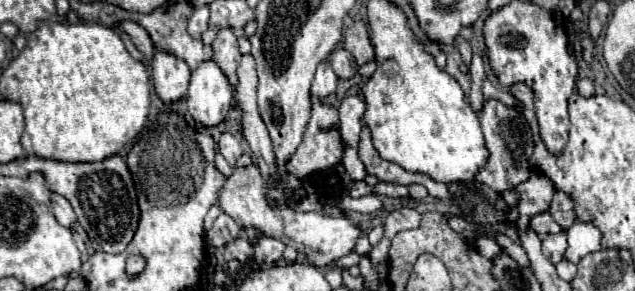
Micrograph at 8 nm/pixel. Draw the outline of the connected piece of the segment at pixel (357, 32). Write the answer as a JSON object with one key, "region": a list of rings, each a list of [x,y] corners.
{"region":[[[362,20],[354,22],[352,26],[346,28],[344,48],[354,56],[358,66],[374,60],[374,46],[372,46],[372,42],[368,38],[368,30],[366,30],[366,24]]]}

